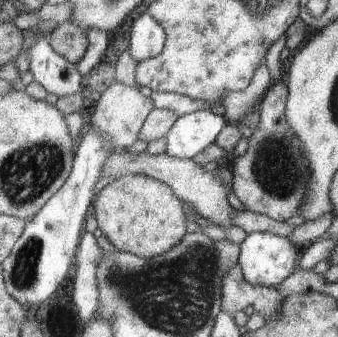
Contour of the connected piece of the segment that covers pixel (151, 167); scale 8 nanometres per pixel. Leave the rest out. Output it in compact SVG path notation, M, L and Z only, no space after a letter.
M115 150L111 153L109 161L103 167L103 178L119 179L131 174L143 174L156 180L163 181L171 186L174 193L181 202L191 205L203 218L209 219L209 223L217 226L228 227L232 225L233 207L229 203L229 191L225 187L223 180L215 170L207 171L203 169L194 159L179 159L169 154L151 155L143 151L138 155L126 152L125 150Z

